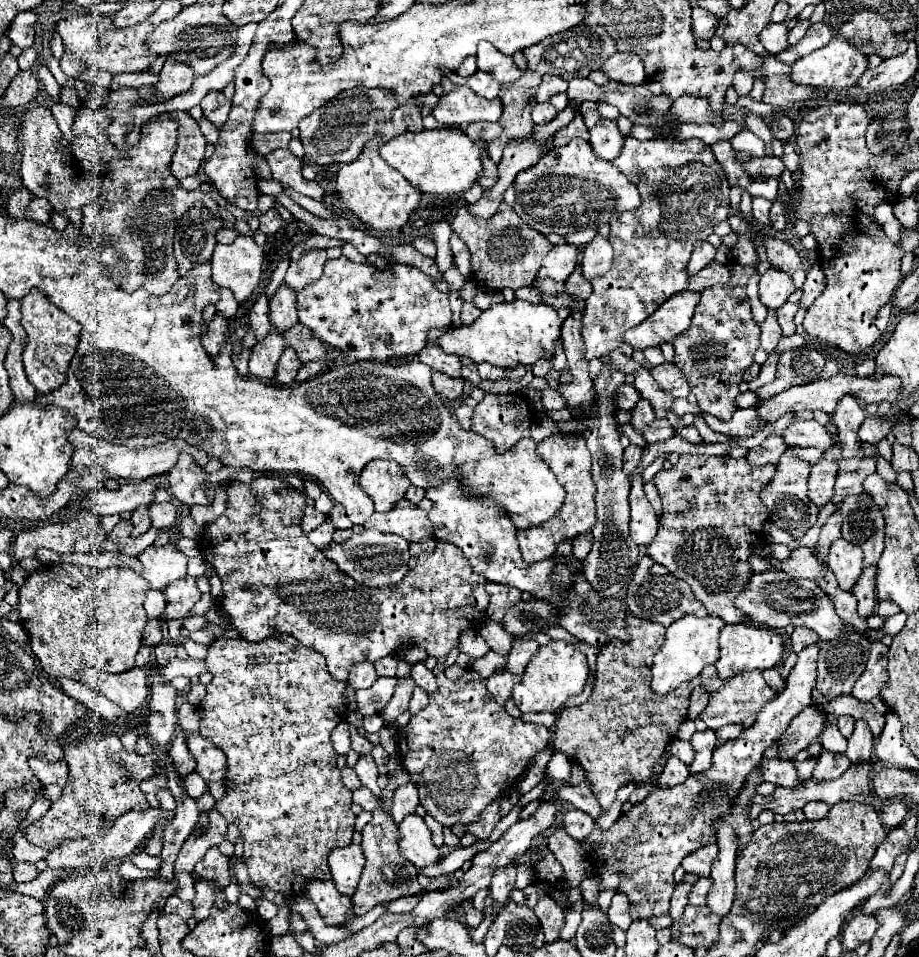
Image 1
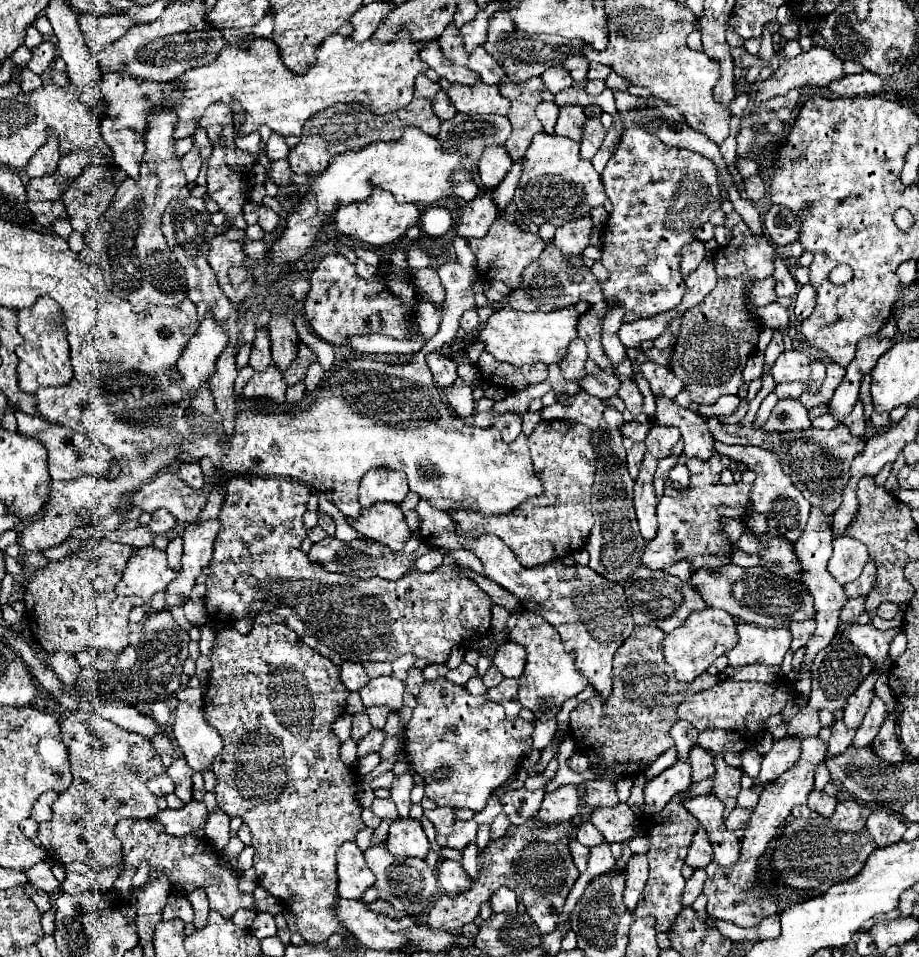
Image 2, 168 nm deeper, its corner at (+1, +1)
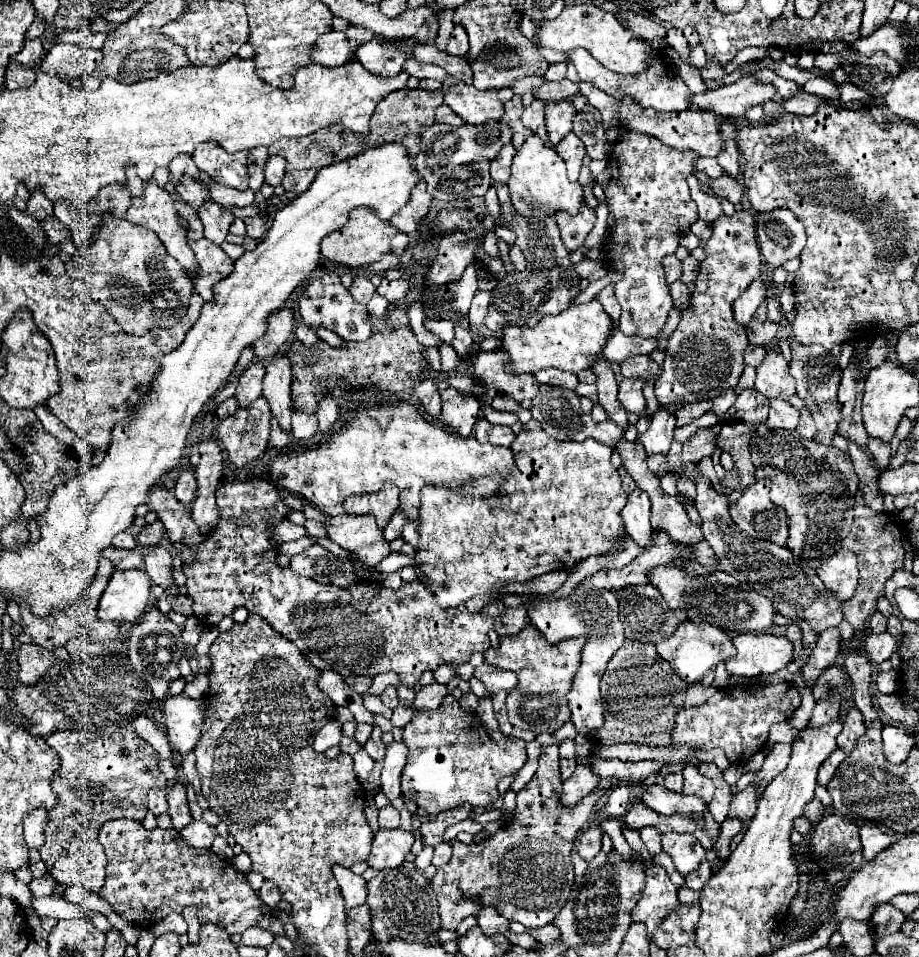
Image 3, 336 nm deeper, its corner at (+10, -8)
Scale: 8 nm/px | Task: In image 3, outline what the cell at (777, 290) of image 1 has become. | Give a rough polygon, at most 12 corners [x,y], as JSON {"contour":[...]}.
{"contour":[[761,279],[753,281],[735,301],[739,325],[747,325],[755,309],[767,299]]}

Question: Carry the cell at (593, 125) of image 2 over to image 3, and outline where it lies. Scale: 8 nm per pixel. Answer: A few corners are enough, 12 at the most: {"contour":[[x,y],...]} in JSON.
{"contour":[[569,133],[555,149],[567,163],[567,175],[577,181],[585,145]]}

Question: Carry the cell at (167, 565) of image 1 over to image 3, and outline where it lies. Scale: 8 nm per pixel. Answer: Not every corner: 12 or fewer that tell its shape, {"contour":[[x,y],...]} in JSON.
{"contour":[[115,569],[97,619],[137,621],[151,603],[143,569]]}

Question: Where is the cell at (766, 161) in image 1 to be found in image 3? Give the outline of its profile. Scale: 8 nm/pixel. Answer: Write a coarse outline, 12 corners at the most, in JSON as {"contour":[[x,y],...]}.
{"contour":[[699,157],[697,169],[707,177],[723,177],[725,171],[711,157]]}

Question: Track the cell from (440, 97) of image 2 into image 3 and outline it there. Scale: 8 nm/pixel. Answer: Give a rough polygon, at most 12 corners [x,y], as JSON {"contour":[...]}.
{"contour":[[447,105],[437,107],[437,123],[461,125],[463,119]]}

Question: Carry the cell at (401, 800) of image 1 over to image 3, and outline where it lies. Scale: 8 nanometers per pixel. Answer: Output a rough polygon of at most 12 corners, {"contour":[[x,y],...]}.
{"contour":[[391,743],[383,761],[381,791],[389,801],[401,795],[407,759],[403,743]]}

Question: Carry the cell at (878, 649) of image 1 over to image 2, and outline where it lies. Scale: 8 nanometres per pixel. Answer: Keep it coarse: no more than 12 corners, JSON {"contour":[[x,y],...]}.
{"contour":[[876,672],[848,698],[842,722],[856,730],[872,702]]}

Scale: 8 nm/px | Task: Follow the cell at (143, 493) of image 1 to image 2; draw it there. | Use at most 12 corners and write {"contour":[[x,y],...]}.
{"contour":[[160,474],[130,494],[144,512],[166,508],[194,522],[207,502],[176,474]]}

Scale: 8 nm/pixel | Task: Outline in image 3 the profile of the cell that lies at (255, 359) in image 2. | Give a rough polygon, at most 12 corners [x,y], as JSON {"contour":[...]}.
{"contour":[[249,365],[237,387],[239,407],[261,397],[263,365]]}

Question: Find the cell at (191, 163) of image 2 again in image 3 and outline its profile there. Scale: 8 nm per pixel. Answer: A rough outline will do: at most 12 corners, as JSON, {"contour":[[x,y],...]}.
{"contour":[[183,175],[175,191],[193,211],[205,203],[207,191],[197,179]]}

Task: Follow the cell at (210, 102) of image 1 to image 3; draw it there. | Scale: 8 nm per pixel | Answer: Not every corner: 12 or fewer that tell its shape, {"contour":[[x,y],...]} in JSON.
{"contour":[[215,141],[197,145],[193,159],[215,183],[249,187],[247,155]]}

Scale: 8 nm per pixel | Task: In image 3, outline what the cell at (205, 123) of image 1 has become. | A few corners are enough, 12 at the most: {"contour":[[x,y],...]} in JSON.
{"contour":[[177,155],[169,163],[171,183],[181,175],[199,177],[191,155]]}

